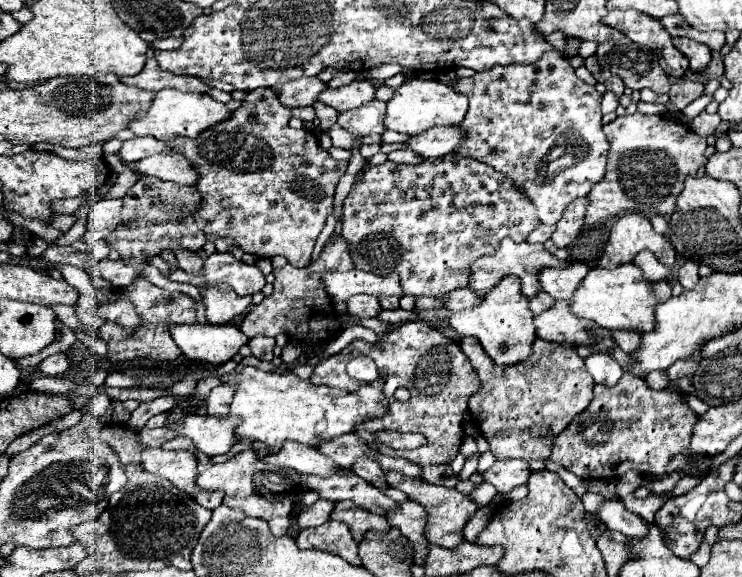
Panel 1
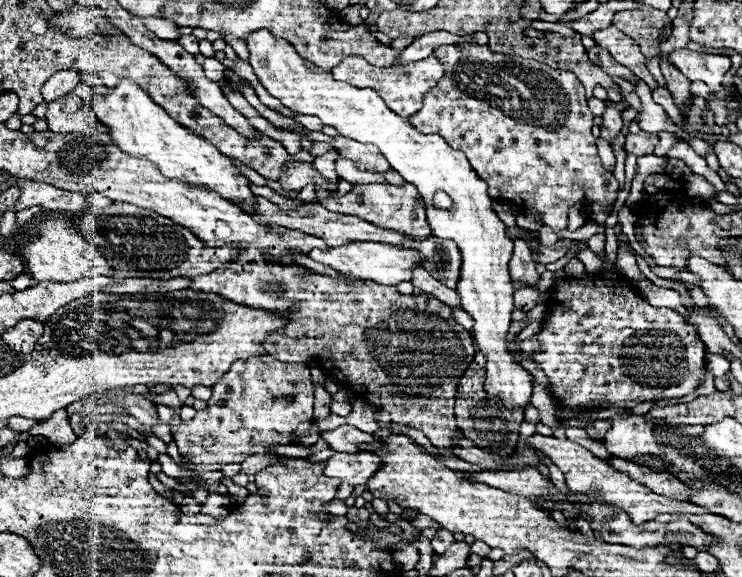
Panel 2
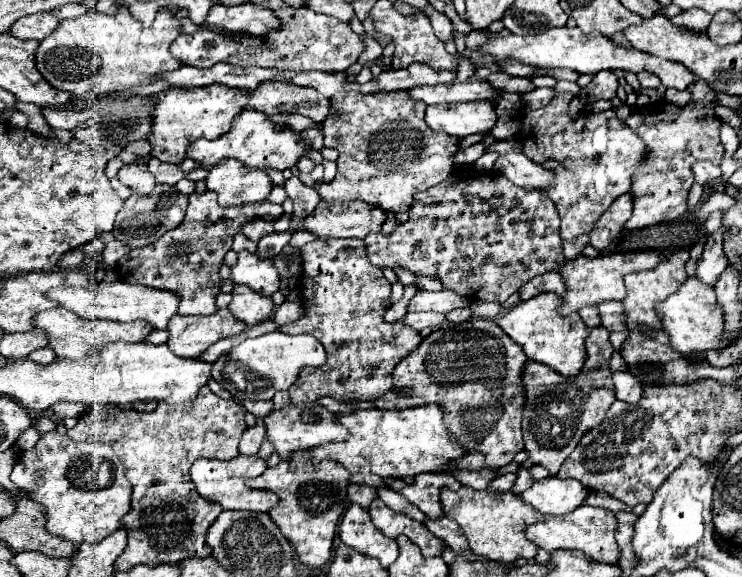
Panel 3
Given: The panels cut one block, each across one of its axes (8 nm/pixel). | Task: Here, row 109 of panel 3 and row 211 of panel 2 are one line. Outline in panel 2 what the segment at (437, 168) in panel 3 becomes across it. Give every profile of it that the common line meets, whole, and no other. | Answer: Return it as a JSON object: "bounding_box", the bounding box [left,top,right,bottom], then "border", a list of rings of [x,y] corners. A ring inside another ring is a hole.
{"bounding_box":[312,184,432,238],"border":[[[364,184],[364,186],[354,186],[346,196],[342,198],[314,198],[312,202],[320,202],[324,204],[328,210],[332,212],[340,212],[340,214],[350,214],[350,216],[358,216],[362,220],[368,220],[380,228],[388,228],[388,230],[398,230],[404,232],[412,238],[426,238],[432,234],[428,220],[426,220],[426,208],[420,200],[418,190],[412,184],[402,184],[402,186],[392,186],[392,184]]]}

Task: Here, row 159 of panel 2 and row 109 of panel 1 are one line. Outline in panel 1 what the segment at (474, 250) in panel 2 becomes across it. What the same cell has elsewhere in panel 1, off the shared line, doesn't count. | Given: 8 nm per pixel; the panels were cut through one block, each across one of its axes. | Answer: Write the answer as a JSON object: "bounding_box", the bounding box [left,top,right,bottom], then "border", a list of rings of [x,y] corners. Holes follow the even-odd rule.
{"bounding_box":[384,78,468,134],"border":[[[410,78],[404,80],[394,96],[386,102],[386,118],[384,126],[388,130],[404,132],[404,134],[420,134],[426,128],[432,126],[450,126],[450,124],[460,124],[464,120],[464,114],[468,110],[468,98],[454,92],[450,86],[438,82],[438,80],[422,80],[422,78]]]}

